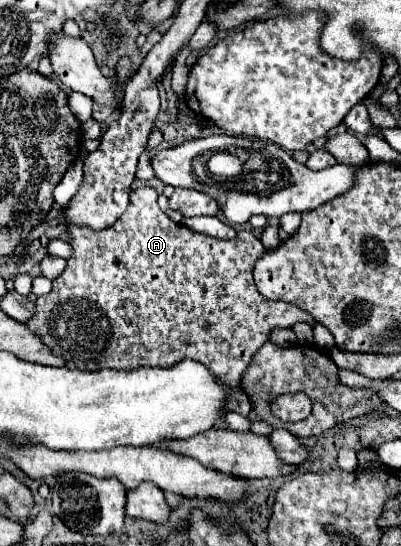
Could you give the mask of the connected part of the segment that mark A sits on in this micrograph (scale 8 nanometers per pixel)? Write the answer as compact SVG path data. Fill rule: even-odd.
M138 187L130 193L130 203L128 209L122 213L122 217L106 229L94 231L90 227L80 227L80 225L70 225L68 227L68 243L72 245L72 257L66 259L66 269L52 281L52 291L48 295L42 295L36 299L34 307L34 315L26 321L26 327L38 335L44 345L58 357L64 359L64 367L68 369L82 369L82 371L100 371L100 369L116 369L116 371L132 371L132 369L140 369L140 367L174 367L176 363L184 361L184 359L194 359L198 363L202 363L214 377L218 383L222 383L224 387L228 387L230 399L224 403L226 411L234 411L240 413L244 417L248 417L248 413L252 411L250 399L244 391L238 389L238 381L242 377L242 373L246 371L252 355L268 341L268 333L274 327L292 327L298 321L304 321L308 325L316 325L314 319L306 313L300 311L298 307L290 305L290 303L276 303L276 301L268 301L264 299L258 291L256 285L252 283L252 263L254 259L258 259L264 253L264 245L258 241L258 237L250 231L240 231L234 239L230 241L222 241L222 239L214 239L202 233L196 233L192 229L188 229L182 223L174 223L160 207L158 207L158 193L152 187Z

